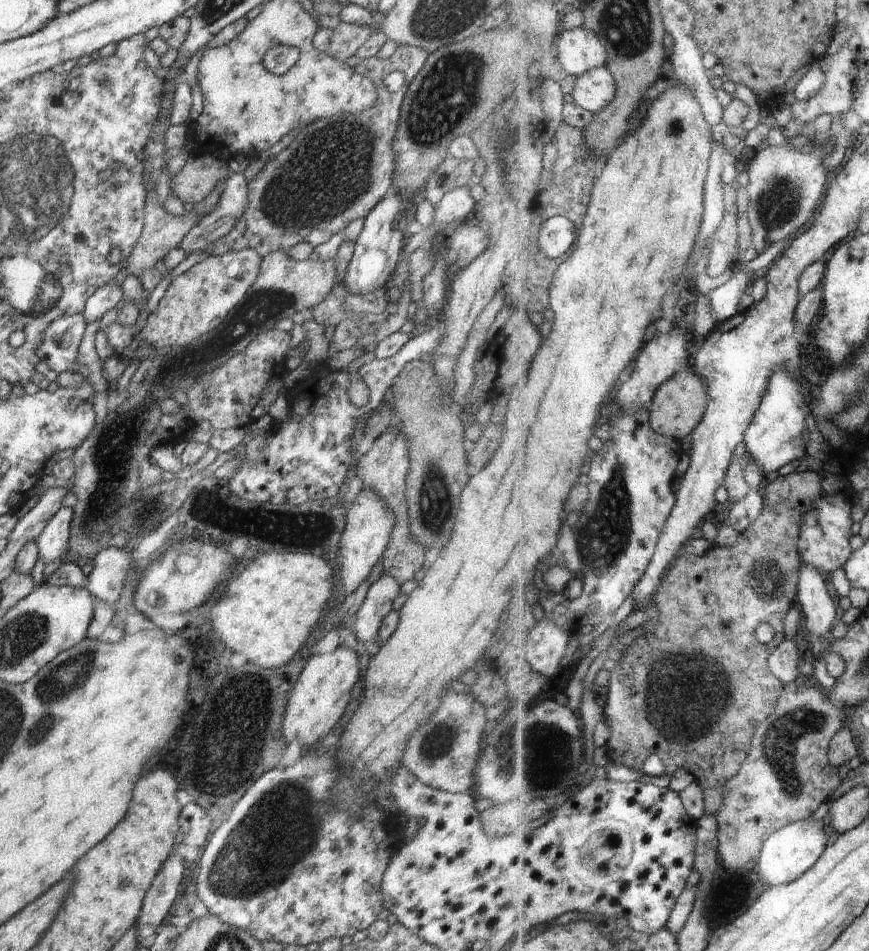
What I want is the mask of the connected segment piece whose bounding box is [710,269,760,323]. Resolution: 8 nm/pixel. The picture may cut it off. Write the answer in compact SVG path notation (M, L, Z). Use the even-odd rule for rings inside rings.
M737 269L733 277L725 284L710 292L711 308L716 323L741 317L740 302L744 300L750 281L754 281L760 273L746 274Z

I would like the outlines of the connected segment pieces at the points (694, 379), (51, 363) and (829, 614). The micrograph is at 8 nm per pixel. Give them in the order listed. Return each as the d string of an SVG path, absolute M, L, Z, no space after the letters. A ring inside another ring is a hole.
M680 372L658 389L656 398L648 409L657 436L664 435L683 442L701 426L701 422L705 419L706 411L709 410L708 388L698 372Z
M82 313L64 315L50 323L38 347L39 362L60 372L76 372L79 346L87 324Z
M804 562L799 584L799 602L812 635L822 638L836 628L838 606L830 596L828 584L817 568Z

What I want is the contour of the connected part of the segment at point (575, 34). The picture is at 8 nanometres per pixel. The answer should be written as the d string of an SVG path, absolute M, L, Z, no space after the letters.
M585 26L563 30L554 50L565 69L578 78L595 68L608 66L610 53L606 45Z

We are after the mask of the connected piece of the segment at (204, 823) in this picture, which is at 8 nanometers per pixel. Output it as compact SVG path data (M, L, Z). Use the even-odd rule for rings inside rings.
M191 801L181 807L178 822L179 842L194 846L194 848L202 848L207 843L212 833L211 818L199 804Z

